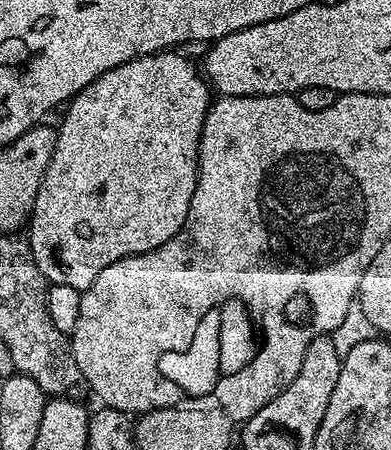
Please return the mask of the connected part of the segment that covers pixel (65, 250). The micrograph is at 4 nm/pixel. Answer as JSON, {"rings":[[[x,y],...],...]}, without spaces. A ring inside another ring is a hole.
{"rings":[[[176,49],[156,51],[153,55],[137,55],[126,61],[126,65],[118,65],[118,69],[110,69],[102,73],[86,89],[82,89],[73,99],[68,100],[63,108],[64,120],[56,131],[54,153],[50,157],[50,165],[44,174],[42,185],[38,189],[38,197],[32,206],[32,217],[26,224],[26,241],[34,253],[34,261],[49,284],[70,285],[70,289],[78,289],[82,293],[90,285],[94,285],[94,277],[106,269],[106,265],[114,265],[114,261],[122,261],[131,255],[141,255],[147,251],[158,249],[158,245],[166,245],[174,233],[182,229],[186,221],[186,213],[190,209],[190,201],[196,188],[198,173],[198,157],[200,156],[200,134],[208,112],[214,102],[213,92],[204,78],[201,68],[196,67]]]}

